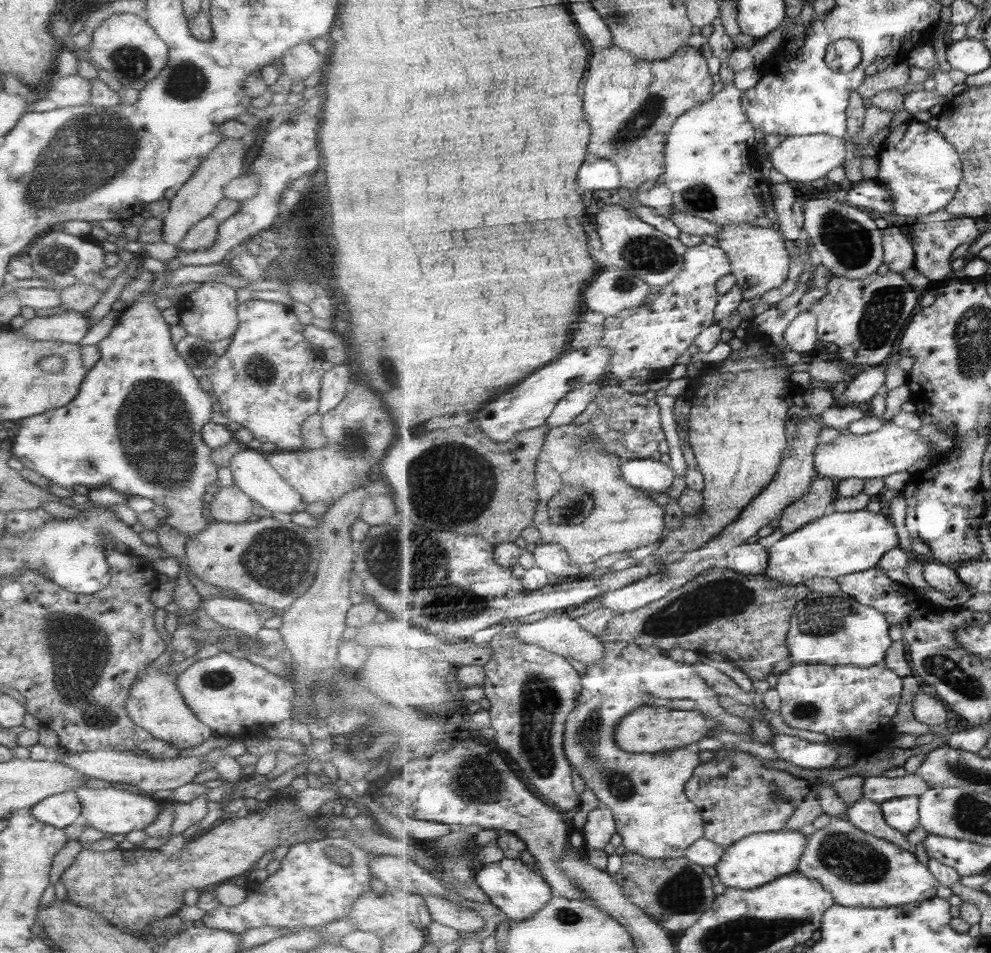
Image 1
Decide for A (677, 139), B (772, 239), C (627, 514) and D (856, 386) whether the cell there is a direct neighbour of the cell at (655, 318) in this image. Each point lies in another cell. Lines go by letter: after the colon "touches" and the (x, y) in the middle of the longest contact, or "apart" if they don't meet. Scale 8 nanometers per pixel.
A: apart
B: touches (728, 257)
C: apart
D: apart

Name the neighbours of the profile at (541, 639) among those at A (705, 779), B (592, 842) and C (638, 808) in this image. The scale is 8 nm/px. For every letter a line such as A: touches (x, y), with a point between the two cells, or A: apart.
A: apart
B: apart
C: touches (601, 658)

